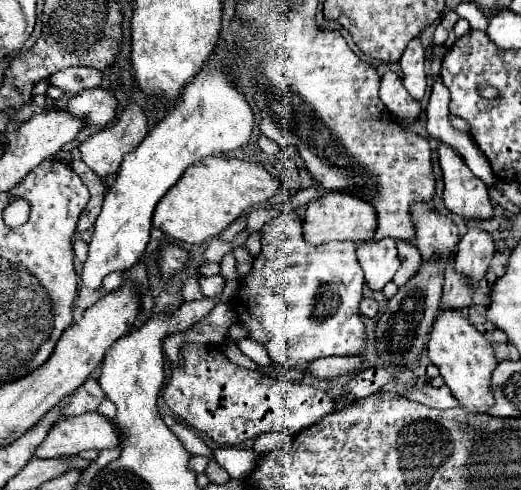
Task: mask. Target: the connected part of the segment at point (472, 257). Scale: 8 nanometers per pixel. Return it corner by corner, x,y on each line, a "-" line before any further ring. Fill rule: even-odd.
478,226
468,228
468,232
460,238
458,252
454,258
456,270
466,274
470,278
470,282
476,284
478,280
484,278
494,252
496,252
496,248
494,248
494,240
492,240
490,232
478,228

